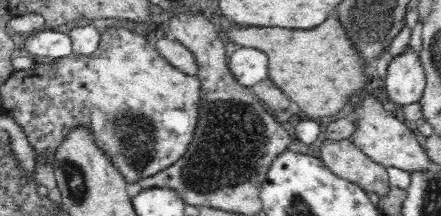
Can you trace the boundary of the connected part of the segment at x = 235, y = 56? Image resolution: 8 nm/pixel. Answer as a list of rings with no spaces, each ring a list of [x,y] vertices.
[[[239,47],[229,58],[229,69],[236,81],[244,87],[252,87],[268,78],[269,64],[265,52],[251,47]]]

